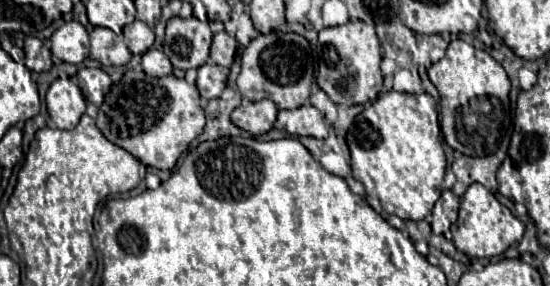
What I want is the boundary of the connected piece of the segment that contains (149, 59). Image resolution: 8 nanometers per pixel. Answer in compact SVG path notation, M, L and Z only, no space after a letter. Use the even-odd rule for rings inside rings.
M151 48L151 50L147 50L143 54L141 66L143 66L147 76L157 76L157 78L171 74L171 70L173 70L169 58L161 50L157 50L157 48Z

